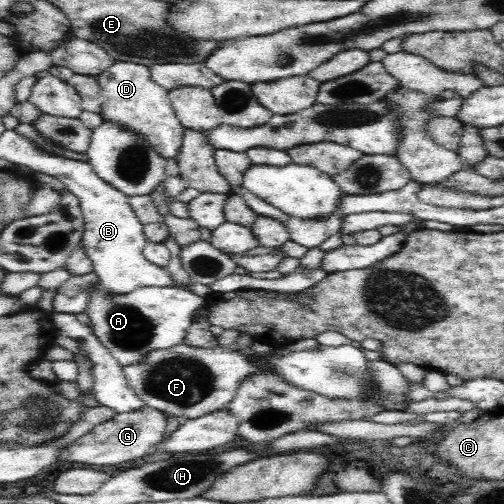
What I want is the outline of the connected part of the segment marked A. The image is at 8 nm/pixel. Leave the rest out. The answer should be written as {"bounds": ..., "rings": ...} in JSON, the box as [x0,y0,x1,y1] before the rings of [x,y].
{"bounds":[85,286,205,366],"rings":[[[99,286],[91,289],[91,300],[85,311],[93,325],[94,335],[100,343],[116,358],[120,366],[130,366],[142,362],[142,358],[148,353],[167,350],[179,346],[185,342],[187,331],[190,329],[193,315],[198,308],[205,307],[205,298],[193,294],[189,290],[171,286],[142,286],[128,295],[108,295],[106,291],[100,291]]]}

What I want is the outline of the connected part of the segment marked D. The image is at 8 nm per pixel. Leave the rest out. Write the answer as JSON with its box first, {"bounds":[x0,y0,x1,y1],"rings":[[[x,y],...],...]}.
{"bounds":[96,61,185,158],"rings":[[[116,61],[114,66],[96,77],[101,85],[103,120],[112,121],[146,137],[148,143],[167,158],[175,158],[182,146],[185,127],[176,116],[169,91],[151,79],[150,70],[142,64]]]}

